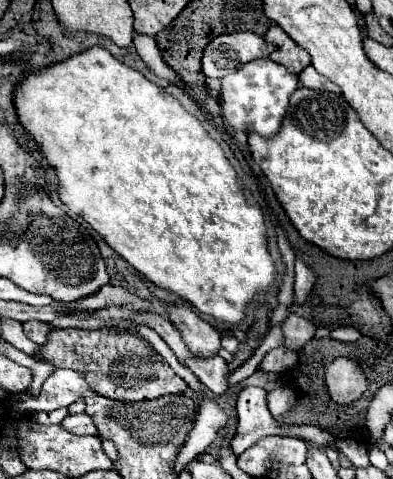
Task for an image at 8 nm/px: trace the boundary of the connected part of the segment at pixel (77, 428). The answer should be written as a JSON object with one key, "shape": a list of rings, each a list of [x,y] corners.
{"shape":[[[69,414],[61,426],[67,430],[67,432],[73,432],[77,436],[97,436],[97,428],[93,424],[93,420],[87,416],[87,414]]]}

